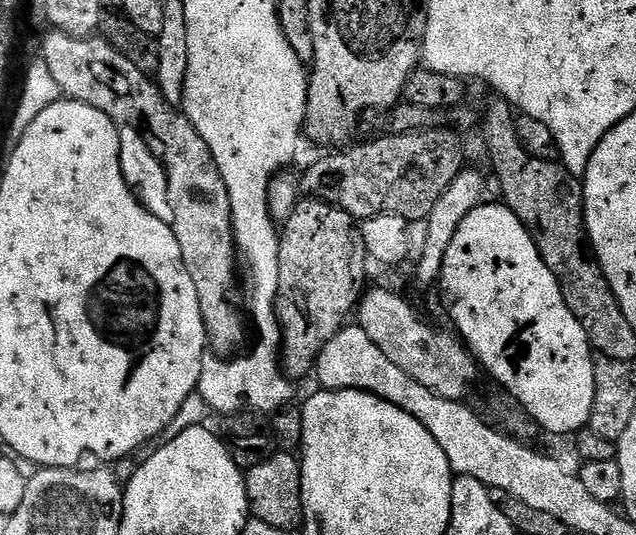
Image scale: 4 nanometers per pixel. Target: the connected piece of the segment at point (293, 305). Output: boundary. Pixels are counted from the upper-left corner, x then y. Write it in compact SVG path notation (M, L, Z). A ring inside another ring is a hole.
M303 197L280 230L280 284L274 305L282 329L280 361L291 379L299 380L309 370L311 373L315 369L317 356L324 344L340 333L347 325L349 318L346 317L355 313L367 285L366 266L368 259L364 240L355 218L332 204L321 202L319 198Z

